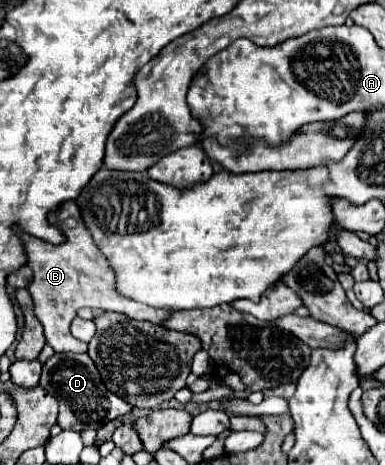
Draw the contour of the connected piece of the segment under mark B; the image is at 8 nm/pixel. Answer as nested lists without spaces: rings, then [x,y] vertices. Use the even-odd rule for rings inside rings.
[[[73,200],[65,202],[59,208],[59,214],[51,214],[49,220],[65,234],[67,242],[53,246],[31,236],[23,236],[23,242],[29,258],[27,264],[35,274],[33,282],[29,284],[29,292],[35,302],[35,316],[43,324],[47,344],[55,352],[87,352],[87,344],[73,338],[69,332],[71,320],[77,316],[77,310],[83,306],[107,308],[109,312],[119,312],[135,320],[149,320],[153,324],[163,324],[171,316],[171,310],[143,306],[131,298],[125,298],[115,290],[115,272],[111,270],[107,258],[99,254],[99,248],[95,246],[91,232],[87,230],[79,214],[79,206]]]

